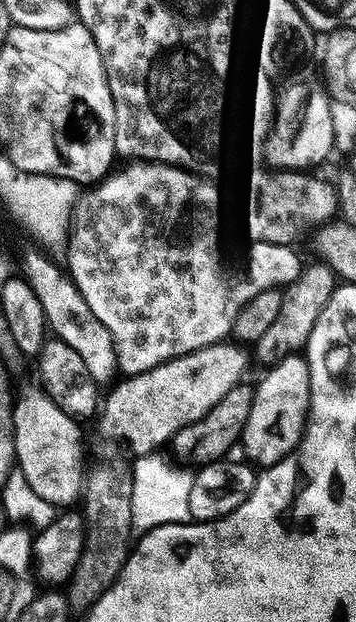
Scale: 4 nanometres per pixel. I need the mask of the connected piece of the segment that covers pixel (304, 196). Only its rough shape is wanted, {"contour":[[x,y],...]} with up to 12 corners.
{"contour":[[257,170],[252,241],[292,247],[330,221],[337,194],[312,173]]}

